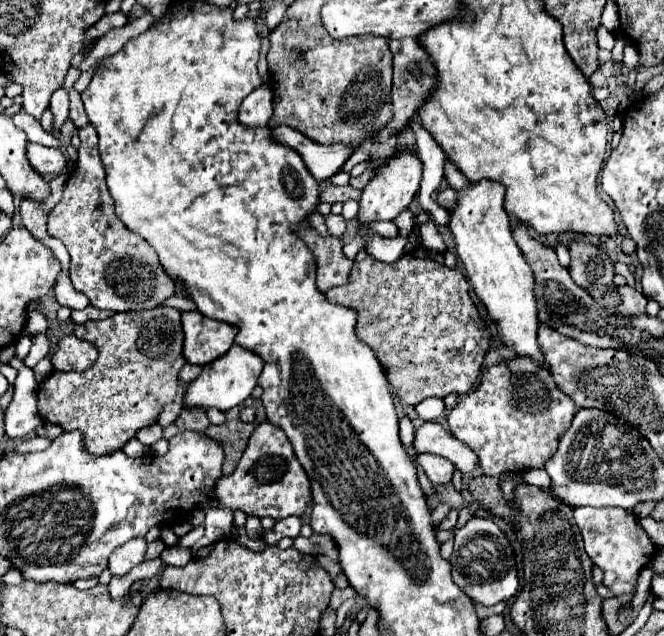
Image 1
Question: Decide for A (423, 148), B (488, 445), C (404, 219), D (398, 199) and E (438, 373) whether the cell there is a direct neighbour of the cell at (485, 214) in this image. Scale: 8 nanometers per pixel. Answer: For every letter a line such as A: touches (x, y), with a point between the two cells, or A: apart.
A: touches (448, 217)
B: touches (531, 358)
C: apart
D: apart
E: touches (466, 278)

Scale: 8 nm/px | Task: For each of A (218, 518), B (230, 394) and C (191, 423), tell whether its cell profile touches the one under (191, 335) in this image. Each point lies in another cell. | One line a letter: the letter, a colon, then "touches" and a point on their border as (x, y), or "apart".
A: apart
B: touches (218, 356)
C: apart

